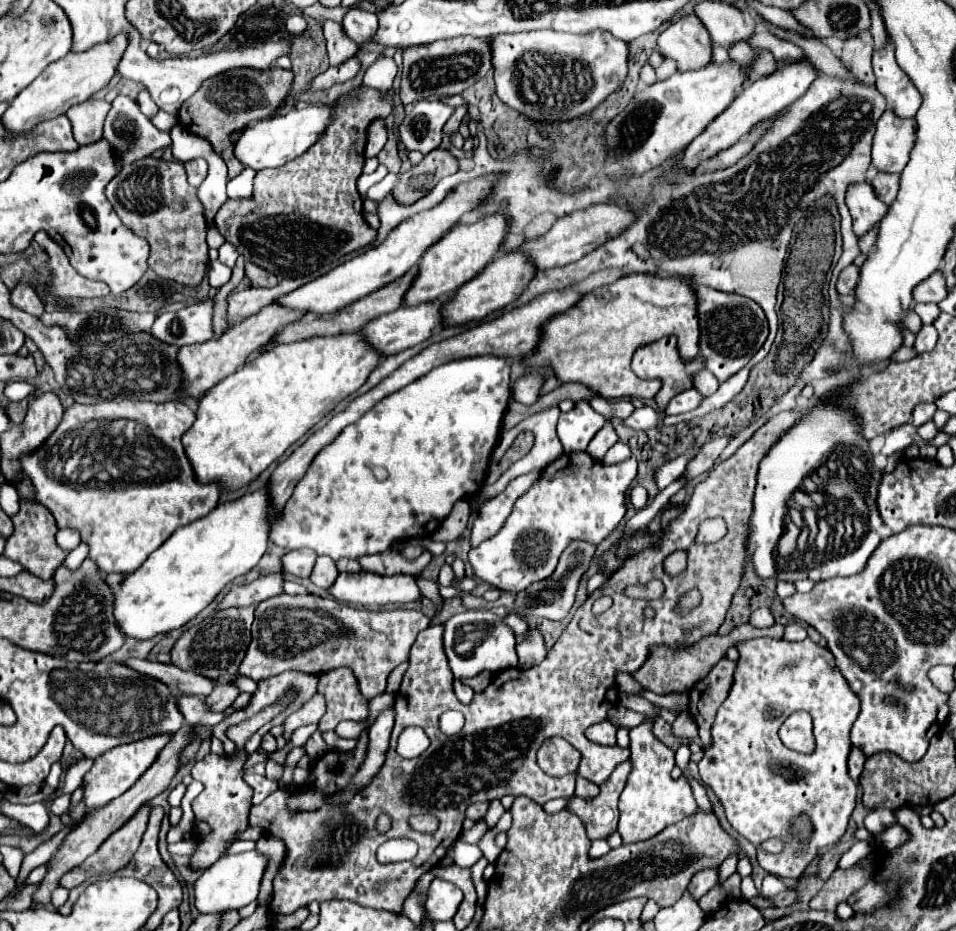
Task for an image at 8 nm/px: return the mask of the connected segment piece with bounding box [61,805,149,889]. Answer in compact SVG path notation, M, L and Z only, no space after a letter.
M143 805L121 829L117 829L101 845L101 849L97 853L93 853L77 869L67 873L61 879L61 885L67 889L73 889L73 887L81 885L91 873L93 875L99 875L103 871L115 873L115 871L127 867L141 843L141 837L147 829L147 821L149 821L149 805Z

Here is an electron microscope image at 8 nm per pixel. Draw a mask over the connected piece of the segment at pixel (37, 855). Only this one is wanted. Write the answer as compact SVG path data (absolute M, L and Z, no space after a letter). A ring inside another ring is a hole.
M65 824L65 827L49 839L49 841L42 843L33 852L25 855L23 865L21 865L21 873L19 873L19 881L17 881L17 883L21 883L21 881L29 875L29 871L33 870L33 867L47 863L57 852L59 845L61 845L68 832L72 831L73 828L73 825Z

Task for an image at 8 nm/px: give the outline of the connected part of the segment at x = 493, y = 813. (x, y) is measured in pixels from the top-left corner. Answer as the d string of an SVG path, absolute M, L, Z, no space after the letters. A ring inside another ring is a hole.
M491 801L489 803L489 811L487 811L487 815L485 815L485 819L487 819L487 825L489 825L489 829L493 829L495 825L497 825L497 821L501 819L501 815L505 813L505 809L503 809L503 805L501 805L501 801Z

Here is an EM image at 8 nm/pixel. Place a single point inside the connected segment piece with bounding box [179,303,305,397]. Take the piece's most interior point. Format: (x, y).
(205, 364)

